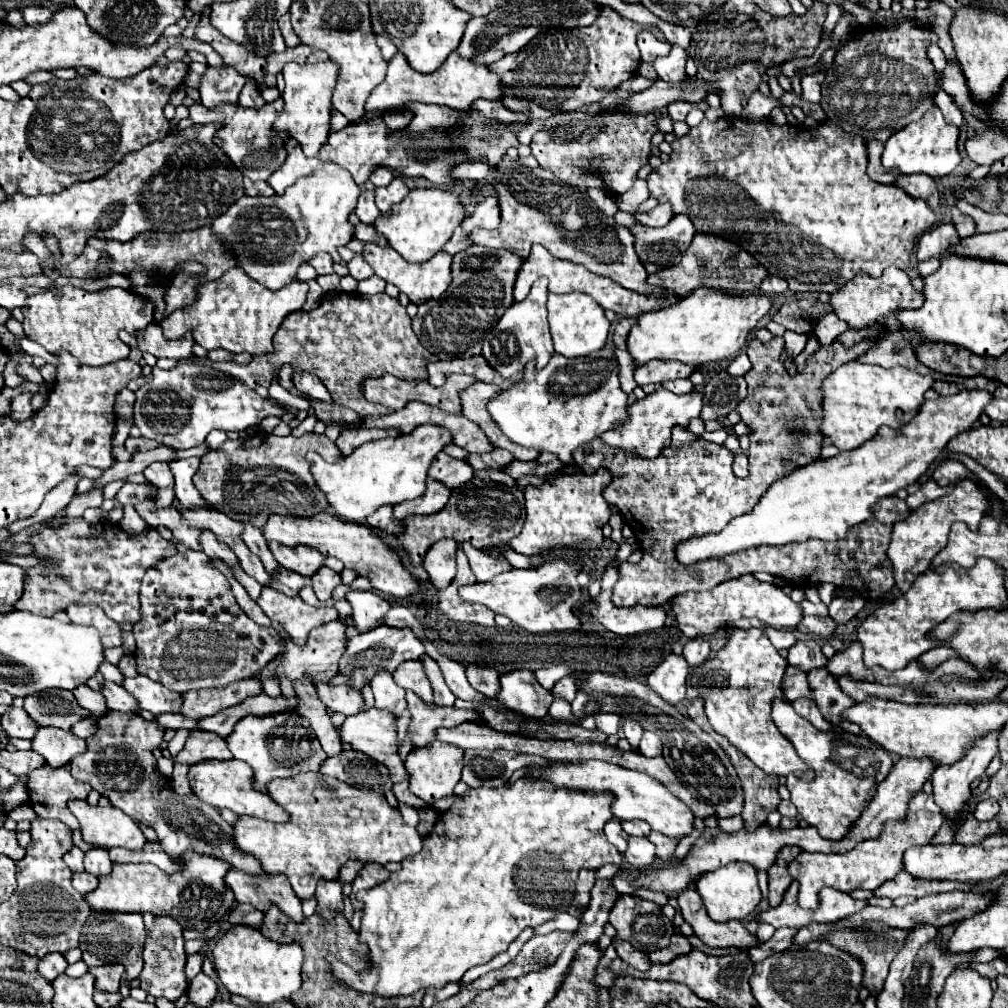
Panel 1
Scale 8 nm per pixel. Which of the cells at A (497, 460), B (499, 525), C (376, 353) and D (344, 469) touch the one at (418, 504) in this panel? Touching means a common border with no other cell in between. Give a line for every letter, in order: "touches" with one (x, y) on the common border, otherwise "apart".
A: apart
B: touches (435, 512)
C: apart
D: touches (416, 497)

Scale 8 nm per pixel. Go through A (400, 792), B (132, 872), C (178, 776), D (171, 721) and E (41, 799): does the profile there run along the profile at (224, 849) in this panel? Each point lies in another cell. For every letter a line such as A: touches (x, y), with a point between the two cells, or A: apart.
A: apart
B: touches (207, 855)
C: touches (180, 794)
D: touches (161, 725)
E: touches (77, 778)

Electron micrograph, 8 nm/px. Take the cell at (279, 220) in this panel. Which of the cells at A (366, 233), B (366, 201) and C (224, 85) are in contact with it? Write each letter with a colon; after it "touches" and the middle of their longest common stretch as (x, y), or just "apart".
A: touches (351, 224)
B: touches (357, 199)
C: apart

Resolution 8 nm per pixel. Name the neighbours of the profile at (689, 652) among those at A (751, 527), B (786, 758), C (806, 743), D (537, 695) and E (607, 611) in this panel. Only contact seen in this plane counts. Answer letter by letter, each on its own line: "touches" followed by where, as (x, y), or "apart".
A: apart
B: touches (700, 663)
C: apart
D: apart
E: apart

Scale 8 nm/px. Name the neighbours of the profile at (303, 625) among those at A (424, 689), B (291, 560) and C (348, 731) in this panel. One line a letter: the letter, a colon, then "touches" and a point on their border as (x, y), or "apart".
A: apart
B: apart
C: apart

